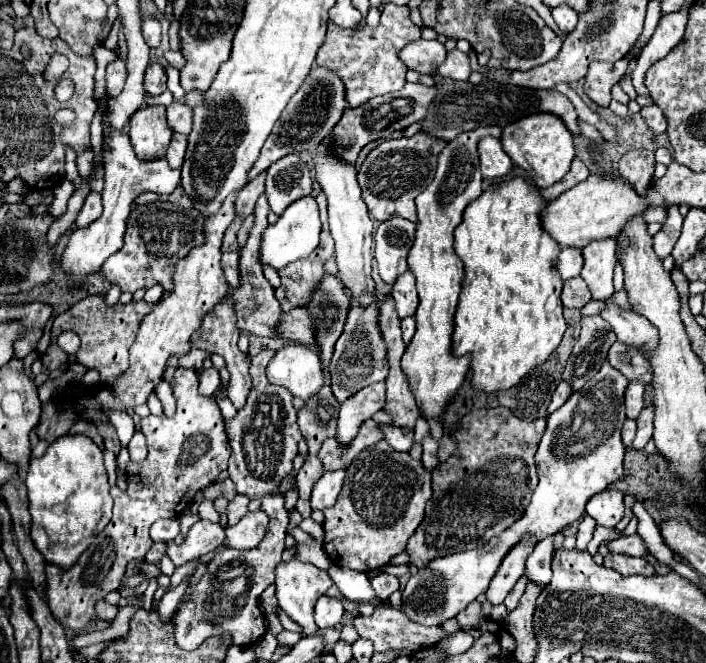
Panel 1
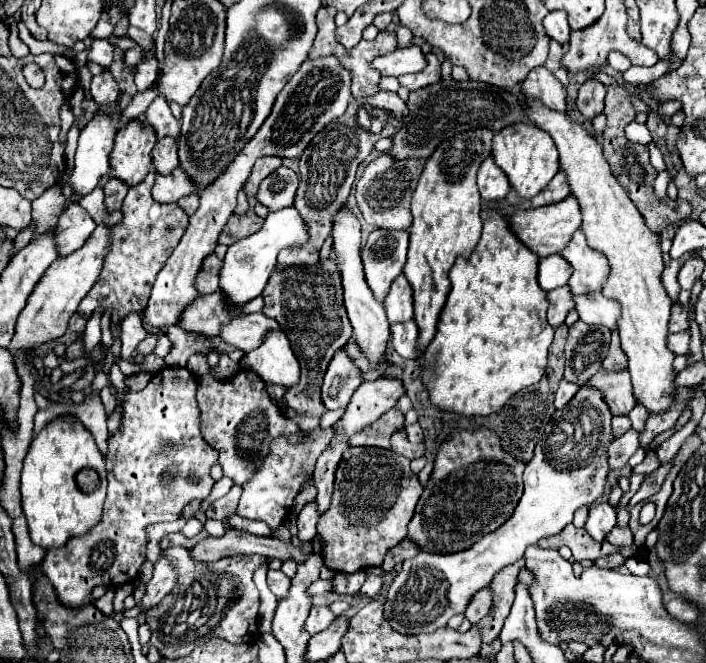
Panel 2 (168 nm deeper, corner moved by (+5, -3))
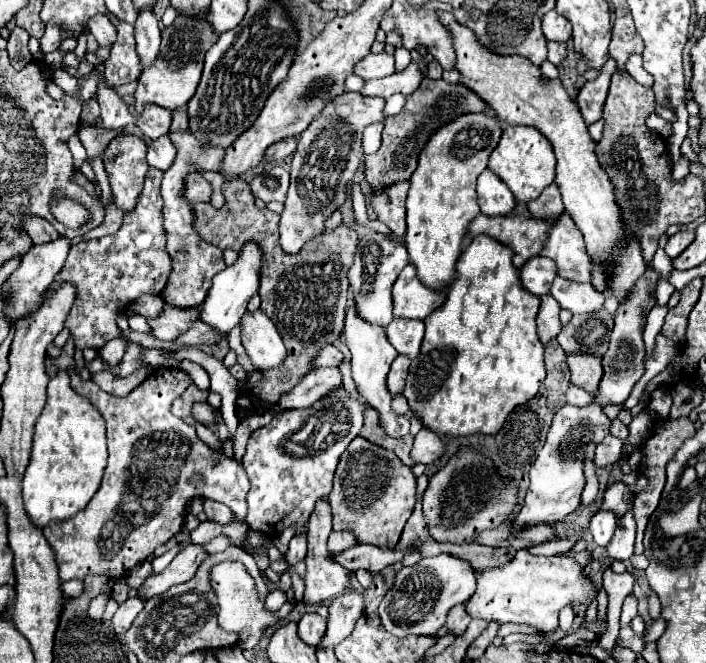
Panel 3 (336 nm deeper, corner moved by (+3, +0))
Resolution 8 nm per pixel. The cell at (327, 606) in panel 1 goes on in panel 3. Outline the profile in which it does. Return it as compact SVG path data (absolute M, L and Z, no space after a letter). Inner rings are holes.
M316 612L304 614L302 620L298 622L298 636L310 646L318 646L324 632L326 632L326 618L322 618Z

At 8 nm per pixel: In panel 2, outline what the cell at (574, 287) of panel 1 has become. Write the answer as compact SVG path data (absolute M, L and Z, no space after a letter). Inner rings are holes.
M568 285L548 291L548 325L558 327L564 323L568 311L572 311L572 293L568 291Z

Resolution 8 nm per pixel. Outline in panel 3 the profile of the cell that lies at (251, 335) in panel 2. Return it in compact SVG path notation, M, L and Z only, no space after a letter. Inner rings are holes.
M196 320L186 334L182 334L176 344L188 344L188 346L212 346L214 344L214 332L202 324L202 320Z

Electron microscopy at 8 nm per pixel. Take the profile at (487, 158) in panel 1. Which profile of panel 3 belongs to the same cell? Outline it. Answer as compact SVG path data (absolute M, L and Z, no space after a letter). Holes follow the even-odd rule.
M488 168L478 176L478 204L486 216L506 216L512 212L516 200L510 188Z

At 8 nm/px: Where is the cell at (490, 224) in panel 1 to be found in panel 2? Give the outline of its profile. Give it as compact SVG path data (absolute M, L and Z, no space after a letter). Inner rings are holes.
M482 211L482 237L476 245L476 249L472 251L470 259L464 261L464 259L458 259L454 263L454 267L450 269L450 281L452 281L452 289L450 289L450 295L448 295L448 301L440 313L440 319L438 319L438 325L436 325L436 335L434 339L430 341L430 345L424 349L422 353L422 359L420 359L420 381L422 385L428 389L428 397L432 401L434 407L438 407L440 411L450 411L450 413L456 413L456 415L464 415L464 417L472 417L472 415L492 415L496 411L500 411L508 399L512 395L516 395L518 391L538 383L546 371L546 355L548 355L548 347L552 343L552 337L554 337L554 329L548 327L544 315L546 315L546 299L544 299L544 293L546 291L540 291L540 285L536 283L536 255L532 255L532 251L528 251L528 247L524 247L514 235L512 231L508 231L508 223L506 219L498 213L498 211Z

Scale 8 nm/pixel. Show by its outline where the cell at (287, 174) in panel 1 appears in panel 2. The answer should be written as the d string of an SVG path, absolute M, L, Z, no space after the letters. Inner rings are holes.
M282 165L260 183L256 199L270 211L284 209L292 205L292 199L296 195L296 183L298 183L296 173Z

